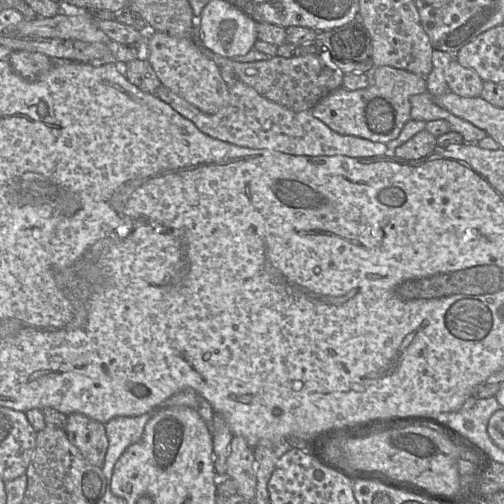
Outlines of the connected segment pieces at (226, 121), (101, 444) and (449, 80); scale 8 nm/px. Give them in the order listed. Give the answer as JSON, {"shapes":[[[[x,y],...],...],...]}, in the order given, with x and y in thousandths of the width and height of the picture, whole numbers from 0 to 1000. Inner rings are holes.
{"shapes":[[[[480,161],[454,175],[452,204],[427,226],[409,226],[397,220],[323,167],[313,173],[304,188],[337,208],[363,232],[381,240],[405,266],[470,290],[611,310],[736,312],[780,308],[770,302],[764,284],[673,266],[625,234],[617,220],[585,222],[565,214],[524,194]]],[[[159,817],[133,821],[137,873],[183,923],[202,929],[214,889],[208,843]]],[[[901,115],[883,135],[881,153],[889,177],[917,192],[948,192],[958,177],[958,161],[937,137],[915,131]]]]}

